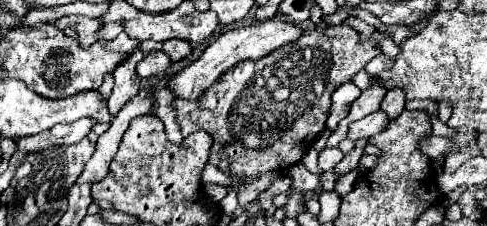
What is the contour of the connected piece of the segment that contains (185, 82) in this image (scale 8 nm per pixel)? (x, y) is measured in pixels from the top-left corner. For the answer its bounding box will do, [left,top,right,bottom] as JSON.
[167,17,303,101]

